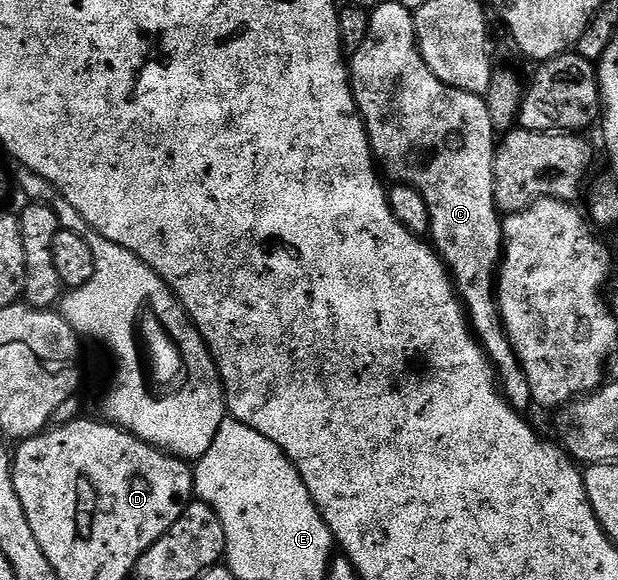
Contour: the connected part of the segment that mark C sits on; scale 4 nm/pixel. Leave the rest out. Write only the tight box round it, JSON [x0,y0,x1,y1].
[349,19,533,410]

